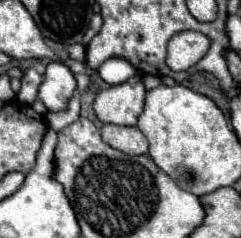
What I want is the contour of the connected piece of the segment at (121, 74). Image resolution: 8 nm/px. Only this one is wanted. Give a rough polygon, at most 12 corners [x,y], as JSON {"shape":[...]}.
{"shape":[[108,58],[98,74],[108,84],[122,84],[136,74],[124,58]]}

